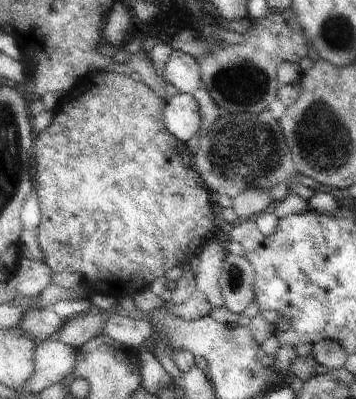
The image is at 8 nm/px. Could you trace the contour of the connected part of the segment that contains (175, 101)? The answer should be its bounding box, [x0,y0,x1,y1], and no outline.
[164,92,202,142]

